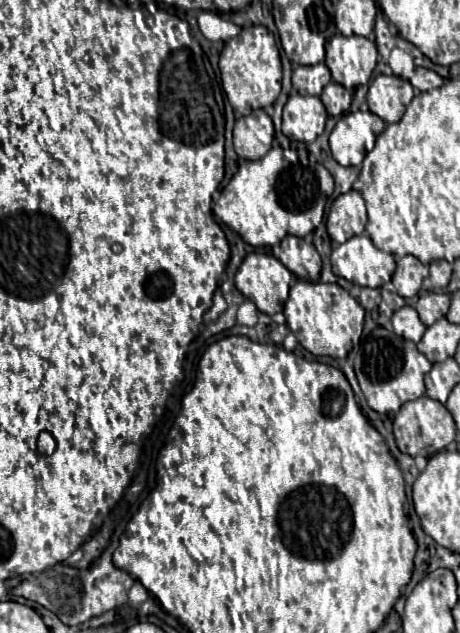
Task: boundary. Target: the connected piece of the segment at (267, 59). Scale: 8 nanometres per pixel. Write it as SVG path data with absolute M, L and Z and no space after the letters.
M265 26L243 28L239 36L231 38L219 60L221 82L229 104L239 116L249 116L257 108L271 106L281 92L281 58L273 34Z

